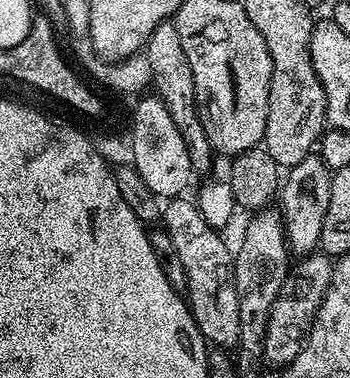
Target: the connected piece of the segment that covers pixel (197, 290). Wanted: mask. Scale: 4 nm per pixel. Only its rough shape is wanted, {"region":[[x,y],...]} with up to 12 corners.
{"region":[[185,196],[163,228],[213,348],[239,340],[234,251]]}

